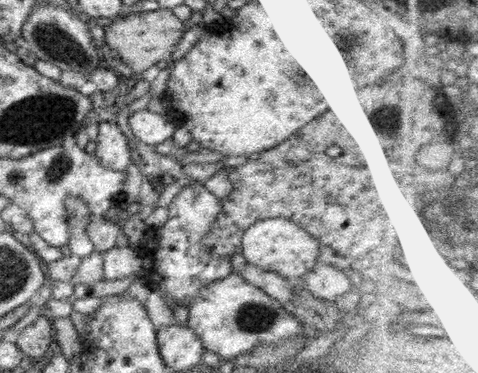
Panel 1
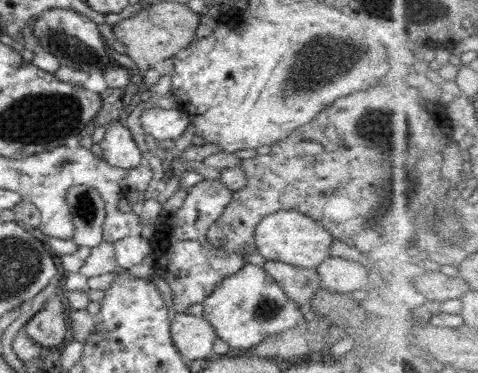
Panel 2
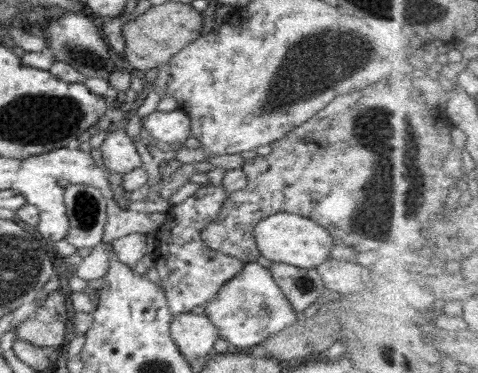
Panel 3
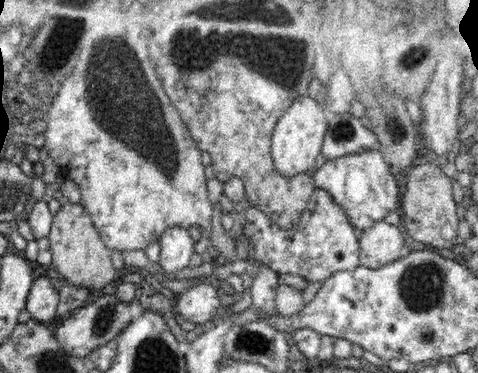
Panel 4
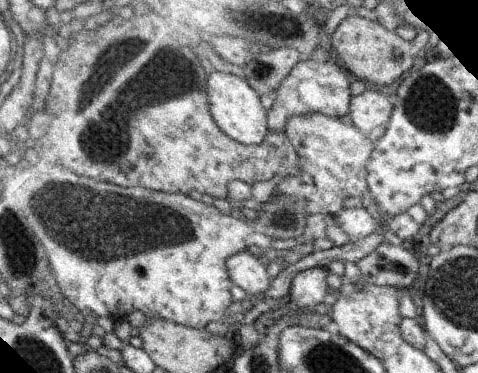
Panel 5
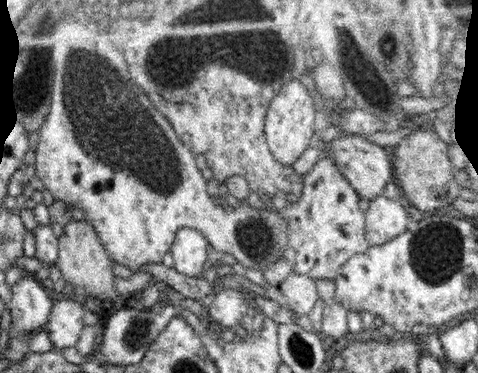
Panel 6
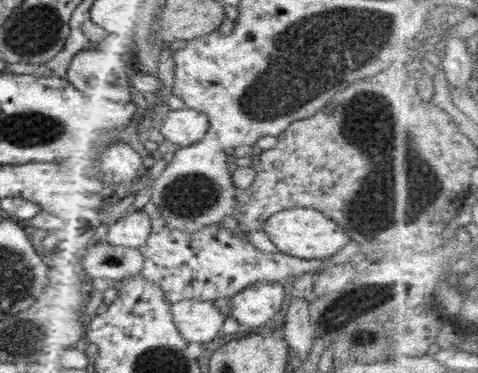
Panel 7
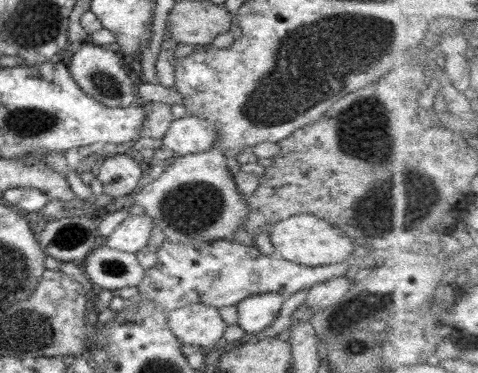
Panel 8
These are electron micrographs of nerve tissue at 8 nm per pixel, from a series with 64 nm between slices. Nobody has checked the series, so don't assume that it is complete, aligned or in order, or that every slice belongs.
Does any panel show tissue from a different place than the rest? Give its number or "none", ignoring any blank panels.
none

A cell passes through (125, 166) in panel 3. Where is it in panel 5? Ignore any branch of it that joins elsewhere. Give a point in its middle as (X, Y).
(308, 288)

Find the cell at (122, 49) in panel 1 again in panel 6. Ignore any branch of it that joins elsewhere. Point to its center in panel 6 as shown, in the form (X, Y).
(84, 262)

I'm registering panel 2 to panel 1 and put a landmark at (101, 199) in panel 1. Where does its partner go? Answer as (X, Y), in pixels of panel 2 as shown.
(111, 192)

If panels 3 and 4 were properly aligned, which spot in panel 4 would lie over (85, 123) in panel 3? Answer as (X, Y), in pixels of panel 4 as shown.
(162, 334)

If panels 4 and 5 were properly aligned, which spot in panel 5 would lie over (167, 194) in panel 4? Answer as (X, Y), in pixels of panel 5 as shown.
(200, 248)

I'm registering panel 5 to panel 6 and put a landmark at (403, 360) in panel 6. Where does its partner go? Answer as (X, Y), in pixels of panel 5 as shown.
(477, 205)

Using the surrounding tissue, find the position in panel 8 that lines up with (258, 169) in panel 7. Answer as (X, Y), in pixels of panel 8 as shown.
(257, 177)

